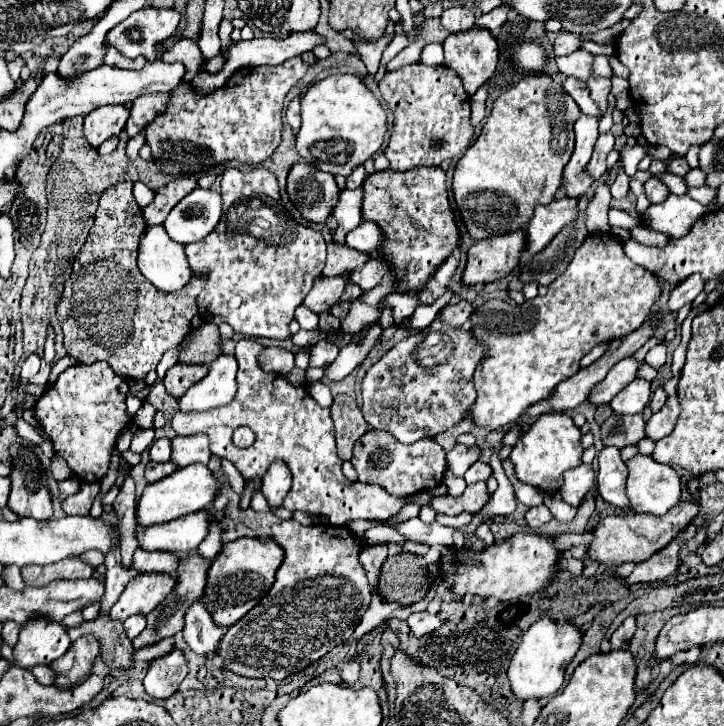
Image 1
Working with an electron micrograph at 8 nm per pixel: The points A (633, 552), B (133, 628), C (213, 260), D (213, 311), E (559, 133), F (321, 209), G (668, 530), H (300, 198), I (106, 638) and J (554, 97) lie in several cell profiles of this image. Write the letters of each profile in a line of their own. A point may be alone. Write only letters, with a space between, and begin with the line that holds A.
A G
B
C D
E J
F H
I

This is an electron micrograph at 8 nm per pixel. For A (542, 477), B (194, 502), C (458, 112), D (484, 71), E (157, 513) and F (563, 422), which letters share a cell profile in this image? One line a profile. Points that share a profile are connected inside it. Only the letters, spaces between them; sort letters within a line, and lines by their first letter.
A F
B E
C
D

